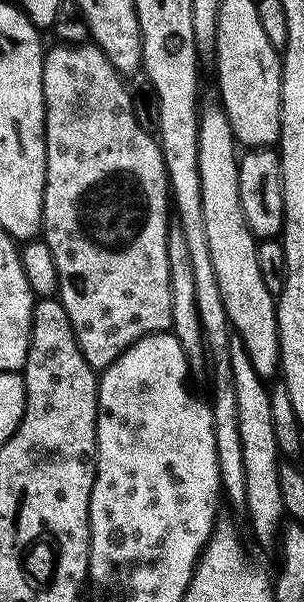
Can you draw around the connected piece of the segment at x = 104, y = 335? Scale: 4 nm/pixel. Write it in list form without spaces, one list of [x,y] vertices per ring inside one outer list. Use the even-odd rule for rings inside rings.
[[[56,43],[45,52],[42,67],[42,91],[44,92],[44,146],[46,147],[46,179],[44,180],[44,223],[42,240],[54,255],[54,267],[58,267],[58,299],[70,315],[78,347],[90,363],[90,367],[103,371],[118,359],[138,339],[151,333],[163,333],[172,328],[172,304],[170,303],[170,267],[166,255],[166,239],[170,220],[170,190],[168,172],[162,159],[159,140],[153,134],[138,127],[134,119],[132,93],[124,86],[125,78],[116,70],[114,63],[95,43],[66,45]]]

